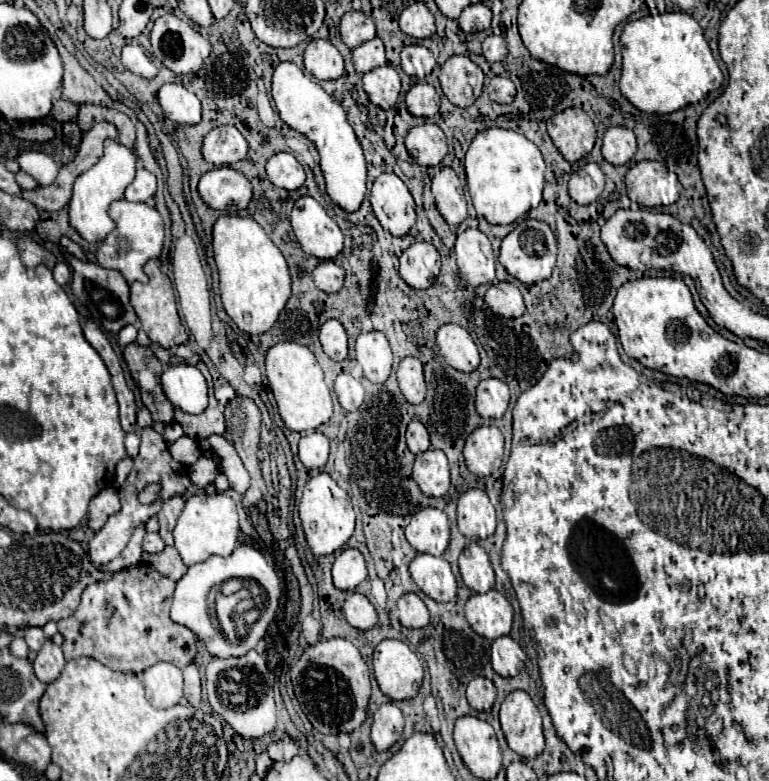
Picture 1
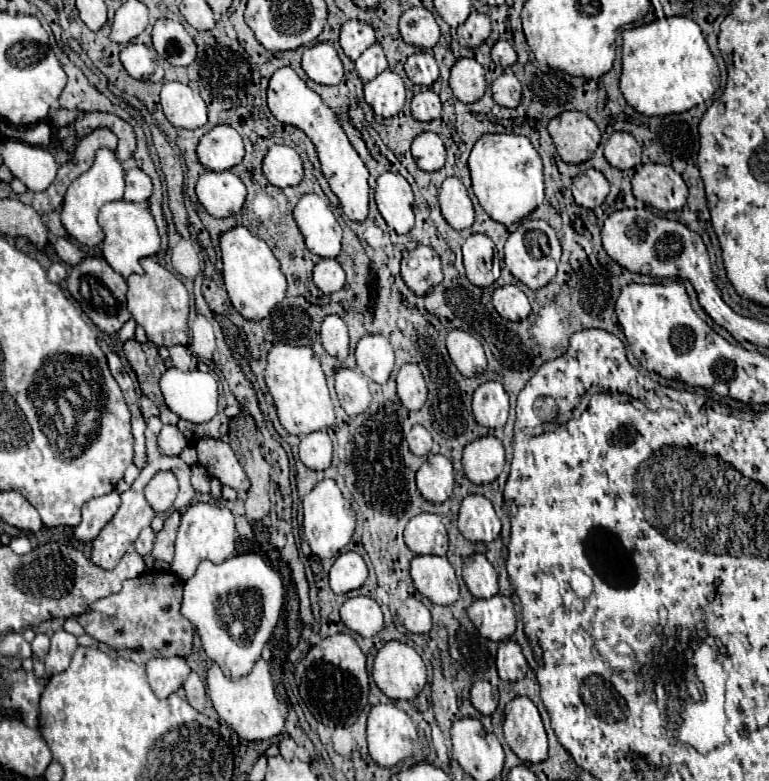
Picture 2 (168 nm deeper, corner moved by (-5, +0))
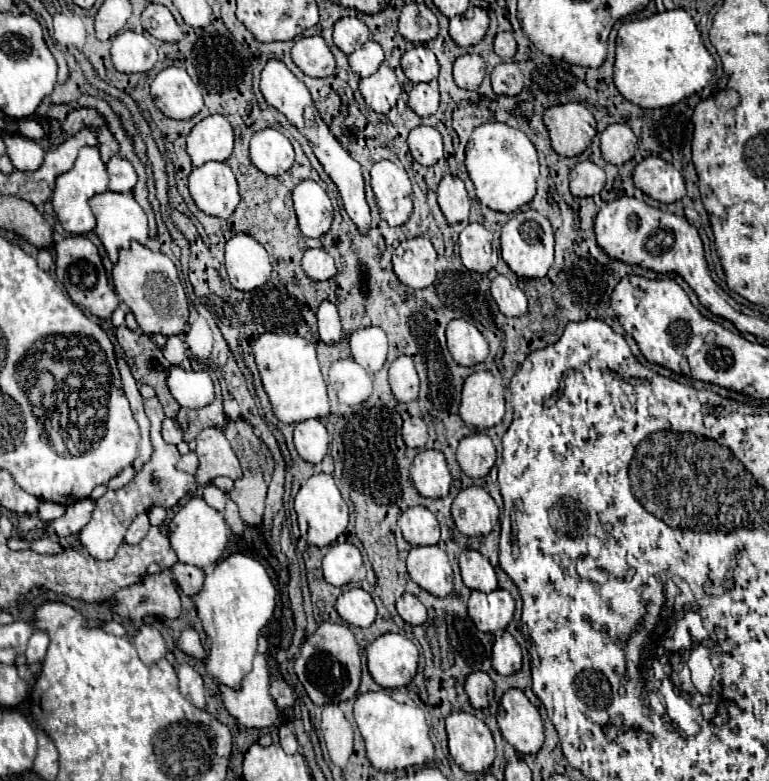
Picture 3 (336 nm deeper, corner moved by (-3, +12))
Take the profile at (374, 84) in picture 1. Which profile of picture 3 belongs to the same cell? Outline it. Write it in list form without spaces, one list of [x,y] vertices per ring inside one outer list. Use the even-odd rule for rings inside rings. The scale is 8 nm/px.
[[[381,64],[373,76],[359,82],[359,92],[367,108],[379,114],[387,114],[391,108],[395,108],[397,98],[401,96],[401,86],[397,84],[395,72],[387,64]]]

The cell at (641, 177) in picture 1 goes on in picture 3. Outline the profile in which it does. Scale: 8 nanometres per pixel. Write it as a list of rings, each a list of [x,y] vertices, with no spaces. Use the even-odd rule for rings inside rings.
[[[649,156],[637,164],[633,180],[635,186],[649,198],[663,204],[677,202],[685,196],[685,182],[681,172],[673,168],[673,164],[655,156]]]

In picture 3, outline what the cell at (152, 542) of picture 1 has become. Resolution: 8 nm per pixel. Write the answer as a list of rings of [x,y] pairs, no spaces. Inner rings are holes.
[[[139,514],[131,526],[127,528],[127,534],[125,534],[125,542],[127,544],[139,544],[145,536],[147,536],[147,530],[149,530],[149,518],[147,514]]]

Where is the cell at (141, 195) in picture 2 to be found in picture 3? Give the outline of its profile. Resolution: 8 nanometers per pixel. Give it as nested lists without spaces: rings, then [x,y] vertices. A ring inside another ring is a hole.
[[[113,154],[111,160],[107,162],[107,174],[109,174],[111,192],[131,192],[137,182],[133,166],[127,160],[123,160],[119,154]]]

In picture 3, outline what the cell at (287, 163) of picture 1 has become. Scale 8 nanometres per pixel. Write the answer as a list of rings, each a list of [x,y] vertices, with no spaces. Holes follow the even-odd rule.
[[[265,128],[251,136],[249,158],[259,172],[279,176],[291,168],[295,152],[291,142],[279,130]]]

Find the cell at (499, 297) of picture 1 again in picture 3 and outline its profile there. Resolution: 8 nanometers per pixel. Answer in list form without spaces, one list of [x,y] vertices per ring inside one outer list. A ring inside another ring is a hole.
[[[497,276],[491,284],[493,300],[505,316],[523,316],[527,312],[527,298],[523,290],[505,276]]]

